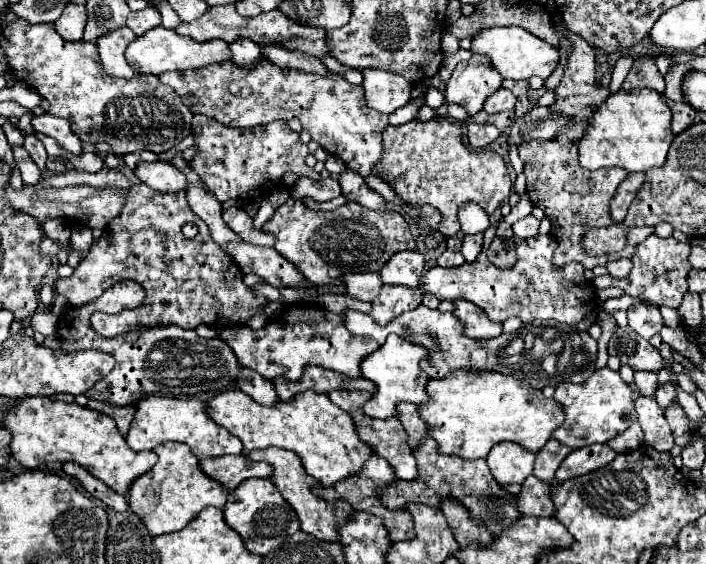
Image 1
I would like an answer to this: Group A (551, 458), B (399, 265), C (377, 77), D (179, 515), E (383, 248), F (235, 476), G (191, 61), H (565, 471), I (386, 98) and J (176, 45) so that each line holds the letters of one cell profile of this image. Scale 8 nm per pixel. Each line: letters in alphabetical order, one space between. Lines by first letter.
A
B
C I
D
E
F
G J
H

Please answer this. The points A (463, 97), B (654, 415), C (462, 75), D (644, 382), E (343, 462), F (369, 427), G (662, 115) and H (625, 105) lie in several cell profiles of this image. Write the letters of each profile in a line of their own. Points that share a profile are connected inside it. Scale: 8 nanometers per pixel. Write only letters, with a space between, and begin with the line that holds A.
A C
B
D
E
F
G H

